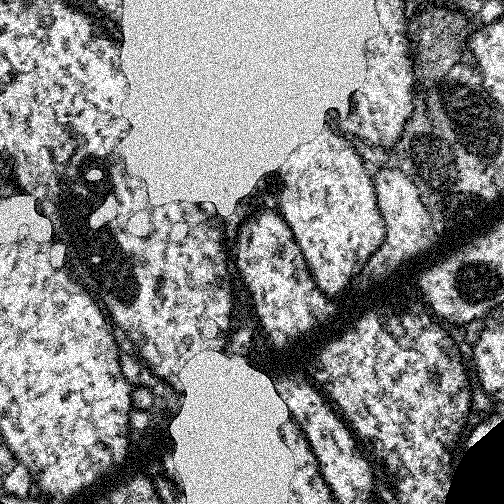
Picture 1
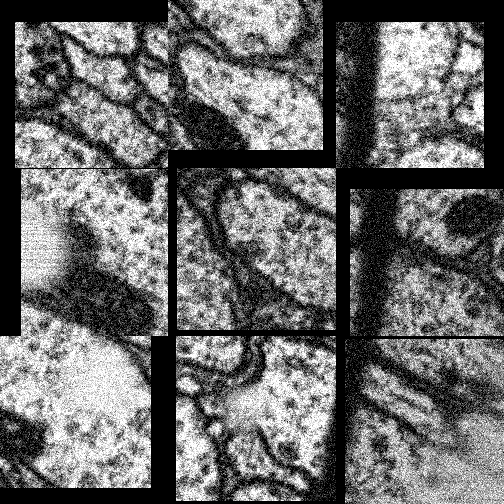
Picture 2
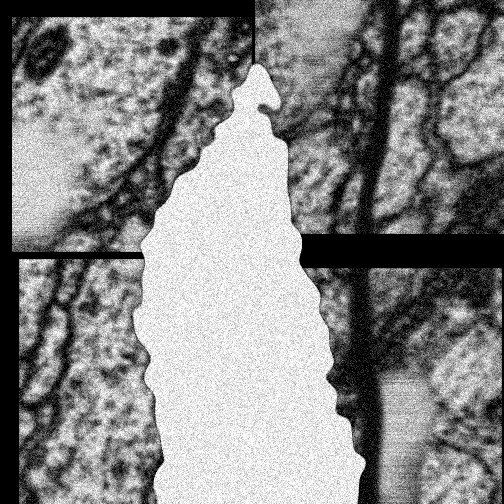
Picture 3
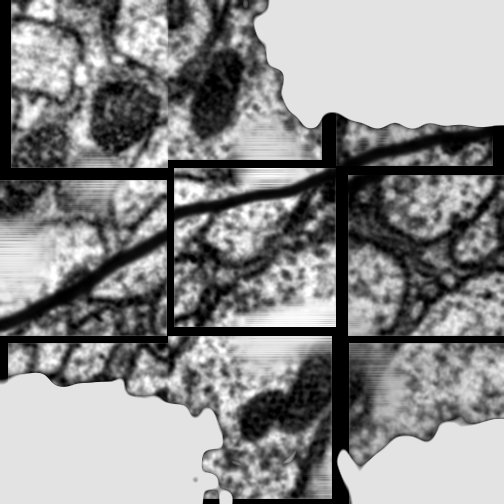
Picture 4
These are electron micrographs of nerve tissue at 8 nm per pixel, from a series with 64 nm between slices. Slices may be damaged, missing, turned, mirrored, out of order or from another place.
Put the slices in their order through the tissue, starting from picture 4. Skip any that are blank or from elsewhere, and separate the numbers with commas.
4, 1, 2, 3

